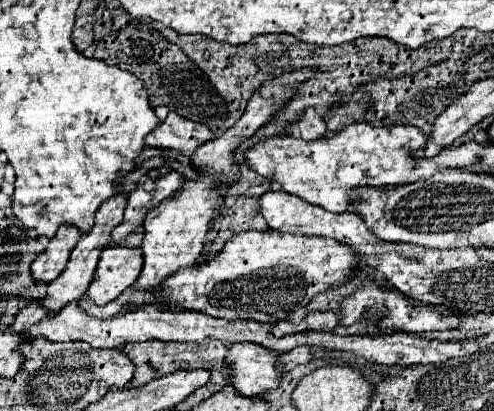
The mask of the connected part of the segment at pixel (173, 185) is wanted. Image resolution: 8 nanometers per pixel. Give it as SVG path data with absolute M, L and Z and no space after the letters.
M169 172L155 180L149 176L143 176L141 182L137 184L137 190L133 192L135 212L133 212L133 222L131 222L131 234L135 234L143 226L147 212L159 206L159 202L163 202L165 198L171 198L173 194L177 194L177 190L183 186L185 180L187 178L181 176L179 172Z

